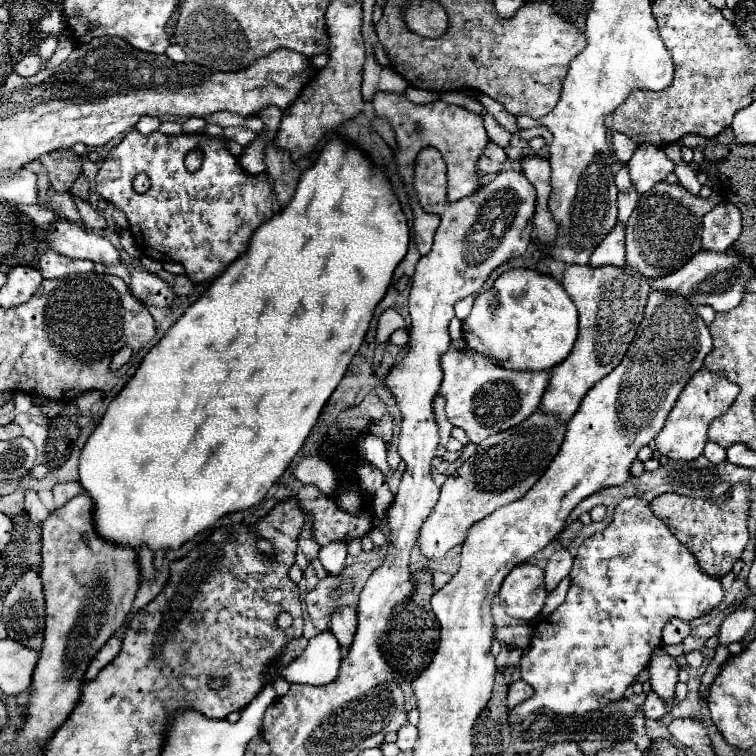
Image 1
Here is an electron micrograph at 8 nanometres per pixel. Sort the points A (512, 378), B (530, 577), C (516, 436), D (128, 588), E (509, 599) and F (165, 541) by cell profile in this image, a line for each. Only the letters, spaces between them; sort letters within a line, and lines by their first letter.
A
B E
C
D
F

